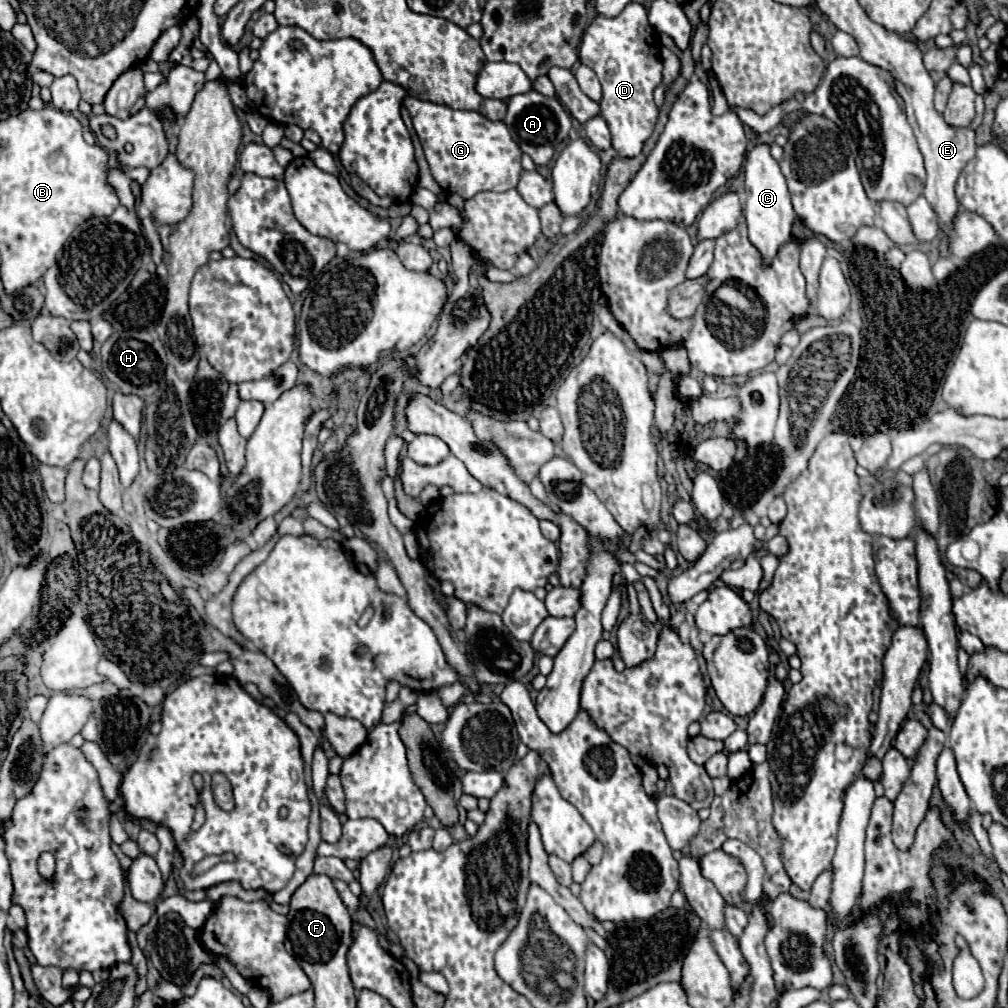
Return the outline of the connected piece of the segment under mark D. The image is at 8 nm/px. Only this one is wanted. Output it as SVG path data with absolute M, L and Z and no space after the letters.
M640 2L626 4L614 18L596 16L586 28L580 44L580 62L596 72L604 90L600 108L612 134L612 146L624 158L634 158L642 152L658 120L658 106L652 96L654 88L662 82L662 60L658 58L658 50L658 32L648 24L648 12Z

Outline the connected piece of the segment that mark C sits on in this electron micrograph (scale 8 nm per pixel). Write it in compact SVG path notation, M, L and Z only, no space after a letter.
M756 144L746 154L744 174L746 174L744 218L746 218L746 224L748 224L748 238L758 248L764 266L770 266L770 262L778 254L780 246L792 240L792 226L794 226L796 214L792 210L790 192L788 192L788 186L786 186L786 180L780 172L778 162L770 156L768 144Z

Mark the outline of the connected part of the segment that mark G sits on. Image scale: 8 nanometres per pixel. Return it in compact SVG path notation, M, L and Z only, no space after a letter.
M412 96L404 98L404 106L412 116L432 176L446 194L456 192L466 200L482 190L504 192L516 188L522 174L522 150L512 140L504 122L492 122L478 112L452 110Z

